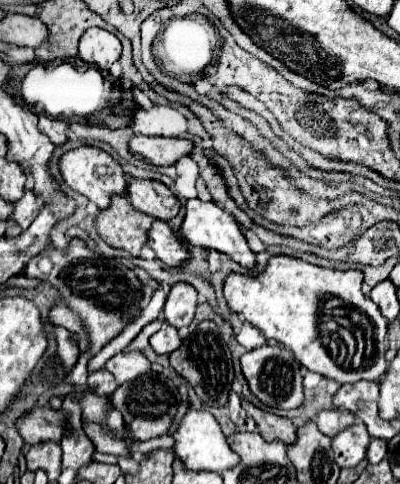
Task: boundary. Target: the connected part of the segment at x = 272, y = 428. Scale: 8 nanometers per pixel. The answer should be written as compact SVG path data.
M248 403L248 413L254 417L256 425L258 425L258 431L268 439L268 441L274 441L274 439L280 439L284 441L286 445L294 443L296 439L296 431L294 431L294 425L288 417L280 417L280 415L272 415L268 411L262 411L258 409L256 405Z

